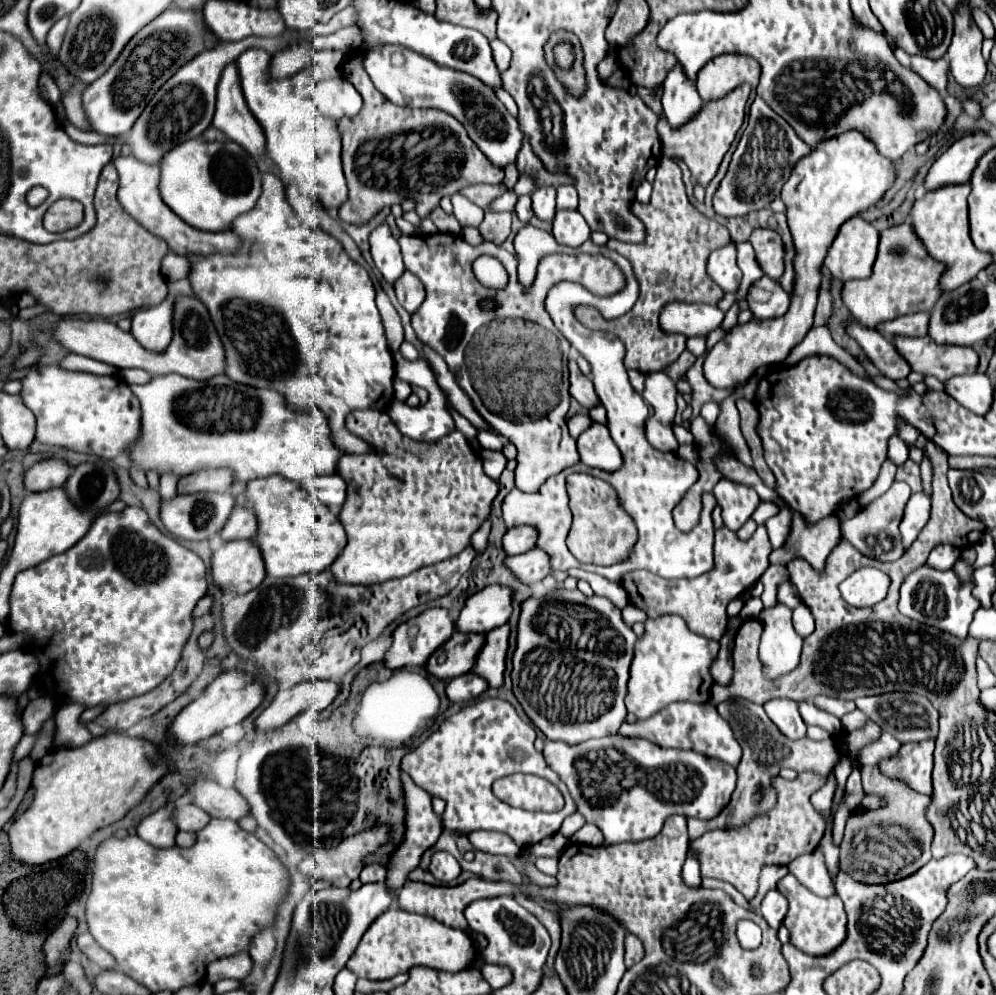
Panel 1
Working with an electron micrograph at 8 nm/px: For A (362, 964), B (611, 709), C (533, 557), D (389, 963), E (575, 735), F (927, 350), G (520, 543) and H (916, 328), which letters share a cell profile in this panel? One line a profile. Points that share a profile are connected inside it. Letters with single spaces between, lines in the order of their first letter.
A D
B E
C
F
G
H

